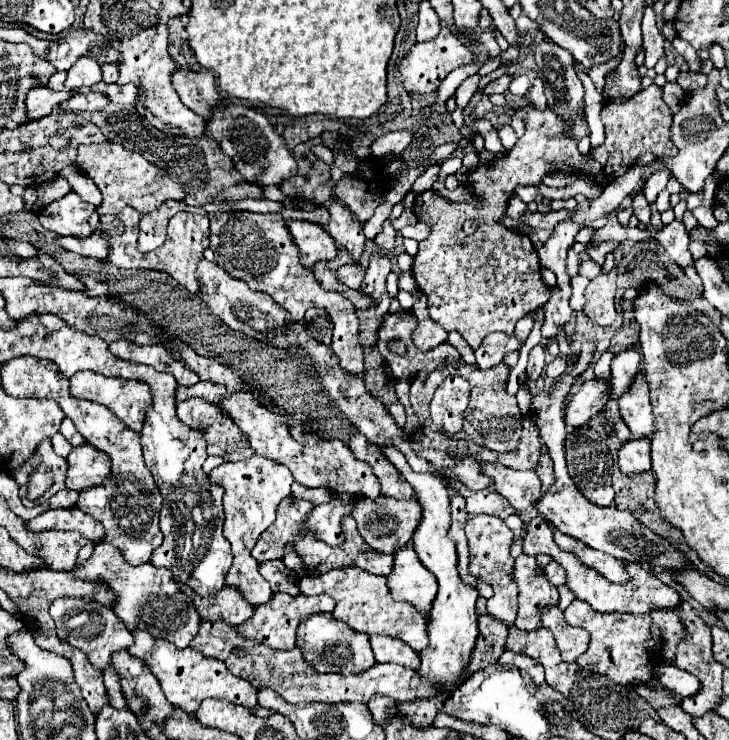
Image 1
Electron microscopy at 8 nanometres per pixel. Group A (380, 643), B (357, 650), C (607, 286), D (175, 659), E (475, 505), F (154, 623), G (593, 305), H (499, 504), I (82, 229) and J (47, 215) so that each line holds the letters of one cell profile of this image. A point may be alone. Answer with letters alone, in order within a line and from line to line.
A
B
C G
D
E H
F
I J

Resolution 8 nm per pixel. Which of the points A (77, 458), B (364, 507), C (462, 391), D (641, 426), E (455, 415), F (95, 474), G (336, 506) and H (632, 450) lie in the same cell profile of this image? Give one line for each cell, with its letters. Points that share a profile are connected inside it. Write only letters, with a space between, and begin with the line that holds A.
A F
B
C E
D
G
H

